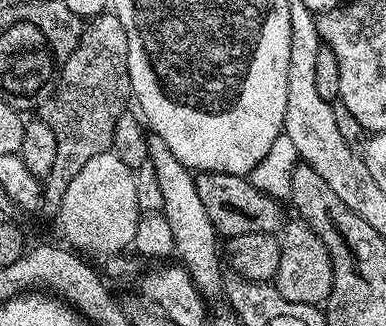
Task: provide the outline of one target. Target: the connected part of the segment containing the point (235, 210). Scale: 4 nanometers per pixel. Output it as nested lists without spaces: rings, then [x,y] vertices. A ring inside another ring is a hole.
[[[209,171],[195,175],[197,193],[201,193],[201,201],[205,201],[205,213],[209,213],[209,221],[213,221],[216,232],[224,237],[241,237],[241,233],[261,233],[275,235],[282,232],[285,227],[283,219],[283,206],[280,200],[274,199],[272,195],[266,195],[257,185],[251,183],[250,178],[233,173],[221,173],[220,171]]]

